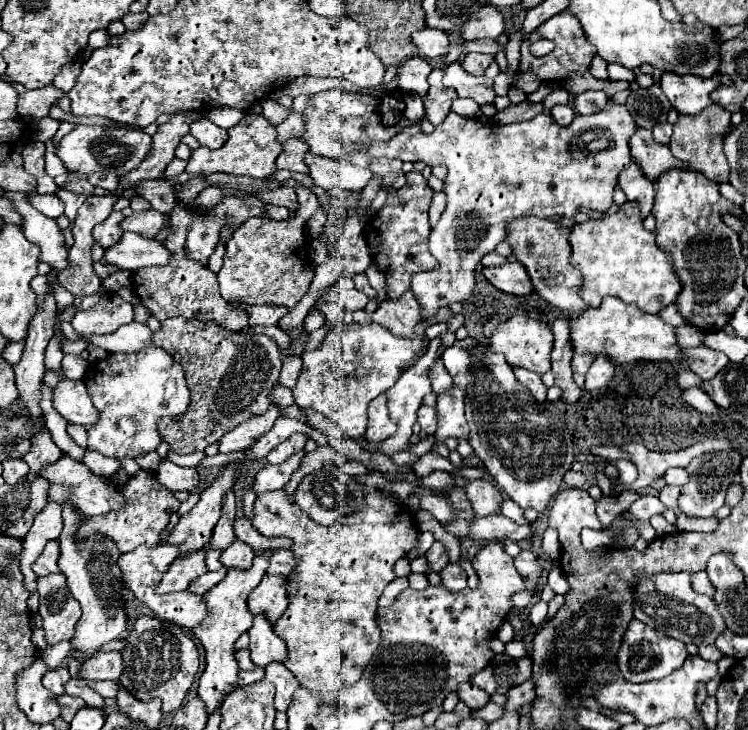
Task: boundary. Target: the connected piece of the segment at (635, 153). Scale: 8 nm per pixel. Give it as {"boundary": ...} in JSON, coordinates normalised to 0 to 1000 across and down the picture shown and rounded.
{"boundary":[[[850,175],[848,186],[842,189],[842,205],[845,205],[845,216],[856,225],[858,236],[869,247],[877,247],[885,236],[896,230],[922,230],[912,219],[901,216],[893,200],[874,195],[872,181],[864,175]]]}

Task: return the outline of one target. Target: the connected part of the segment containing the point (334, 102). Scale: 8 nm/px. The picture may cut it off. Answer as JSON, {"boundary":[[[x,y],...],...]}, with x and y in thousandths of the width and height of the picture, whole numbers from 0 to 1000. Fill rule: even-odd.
{"boundary":[[[436,123],[425,126],[417,134],[417,145],[406,151],[409,159],[409,181],[406,192],[414,200],[417,211],[447,216],[447,219],[465,219],[468,211],[476,205],[471,203],[473,195],[492,197],[495,192],[521,192],[527,189],[537,175],[529,173],[513,173],[500,153],[489,153],[484,162],[484,132],[481,126],[465,126],[465,123]]]}

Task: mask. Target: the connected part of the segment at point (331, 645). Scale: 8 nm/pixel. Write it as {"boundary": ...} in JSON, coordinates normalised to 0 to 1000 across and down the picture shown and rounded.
{"boundary":[[[489,666],[487,671],[489,671],[489,696],[481,699],[481,701],[473,701],[473,704],[468,704],[468,707],[452,710],[452,712],[449,712],[444,721],[439,721],[439,723],[422,718],[422,715],[414,712],[409,704],[404,704],[404,699],[401,699],[396,690],[388,688],[388,682],[385,682],[385,677],[382,677],[380,671],[356,674],[356,677],[345,679],[345,682],[342,682],[342,690],[340,690],[340,712],[337,712],[337,721],[340,721],[348,732],[361,734],[361,737],[364,737],[364,734],[382,734],[382,737],[390,737],[390,742],[393,742],[388,753],[396,759],[396,781],[393,781],[393,786],[388,786],[388,797],[385,797],[385,819],[388,819],[388,827],[385,827],[382,838],[372,847],[366,863],[369,863],[369,868],[374,868],[374,871],[382,877],[382,885],[385,885],[385,899],[382,899],[382,910],[380,910],[380,912],[382,912],[388,921],[393,921],[393,926],[398,929],[398,934],[406,937],[406,940],[412,940],[414,945],[449,945],[449,942],[455,942],[455,940],[460,940],[460,937],[473,937],[473,934],[484,926],[484,918],[492,912],[492,907],[495,907],[500,890],[503,890],[505,882],[508,882],[508,863],[505,863],[505,855],[503,855],[503,825],[505,825],[511,808],[529,792],[529,786],[527,786],[527,773],[529,773],[529,767],[537,764],[537,762],[553,748],[553,742],[556,742],[556,737],[559,737],[559,723],[556,723],[556,718],[553,718],[553,707],[551,707],[551,701],[548,701],[545,693],[521,685],[519,679],[511,679],[511,677],[505,674],[505,668]]]}

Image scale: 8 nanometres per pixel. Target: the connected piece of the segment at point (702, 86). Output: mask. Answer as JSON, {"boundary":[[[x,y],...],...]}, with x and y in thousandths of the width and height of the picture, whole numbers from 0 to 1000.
{"boundary":[[[888,99],[882,118],[906,156],[933,156],[952,142],[949,126],[963,115],[976,115],[976,107],[955,101],[952,107],[936,107],[928,101],[909,104],[904,99]]]}

